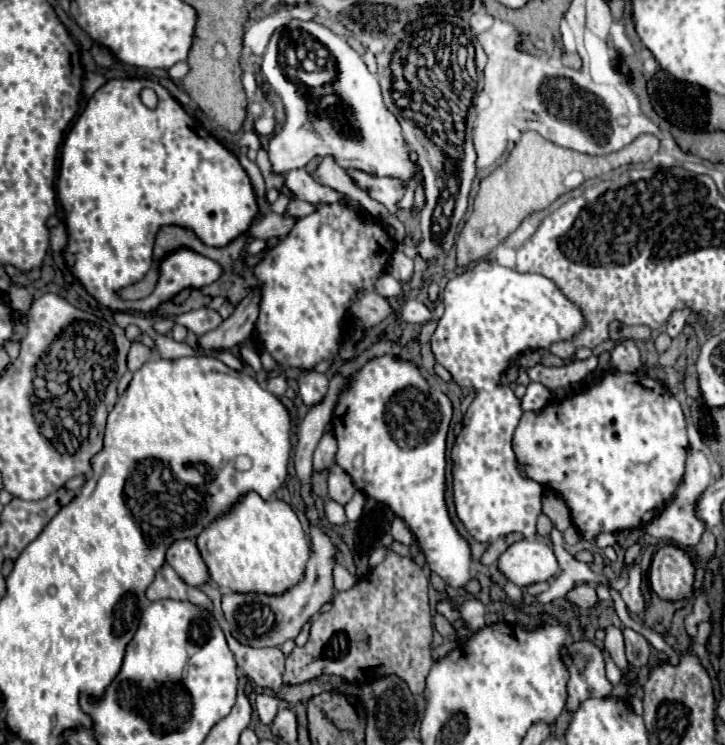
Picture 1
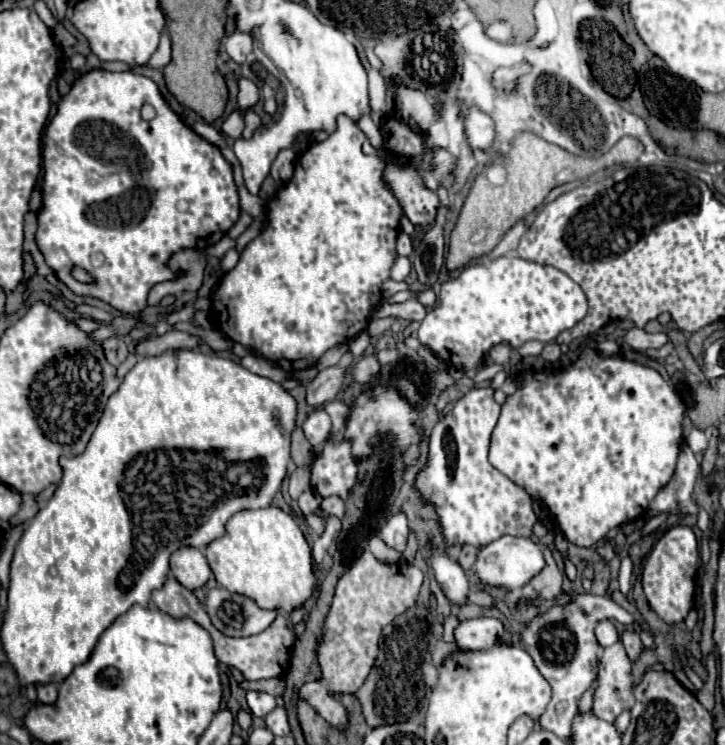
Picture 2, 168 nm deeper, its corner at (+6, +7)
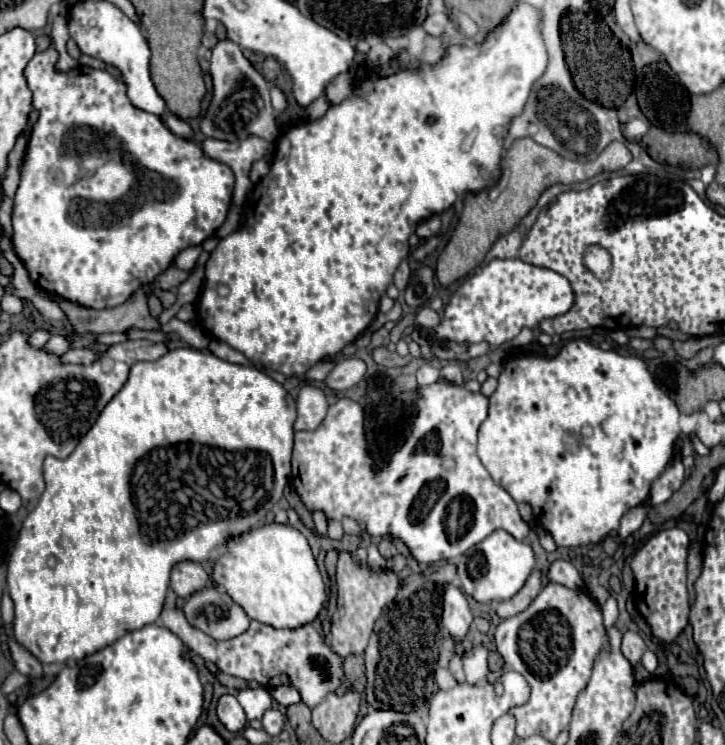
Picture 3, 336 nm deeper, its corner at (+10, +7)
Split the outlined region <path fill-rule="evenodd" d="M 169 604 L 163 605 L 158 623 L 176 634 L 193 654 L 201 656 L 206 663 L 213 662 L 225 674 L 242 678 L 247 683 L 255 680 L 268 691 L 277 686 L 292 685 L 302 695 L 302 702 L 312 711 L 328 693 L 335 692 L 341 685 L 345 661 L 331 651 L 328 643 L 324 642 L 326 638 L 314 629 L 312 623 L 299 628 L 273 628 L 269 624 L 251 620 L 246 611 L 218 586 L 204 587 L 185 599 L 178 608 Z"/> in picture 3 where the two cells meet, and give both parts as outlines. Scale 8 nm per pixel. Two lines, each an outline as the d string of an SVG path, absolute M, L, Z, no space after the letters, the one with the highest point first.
M218 586L204 587L185 599L181 606L190 624L215 640L240 636L251 624L246 611Z
M169 604L163 605L158 623L176 634L193 654L201 656L206 663L213 662L225 674L242 678L247 683L255 680L268 691L277 686L292 685L302 695L302 702L312 711L328 693L335 692L341 685L345 661L331 651L328 643L324 642L326 638L314 629L312 623L299 628L273 628L251 620L244 634L219 641L190 624L182 606L176 608Z

